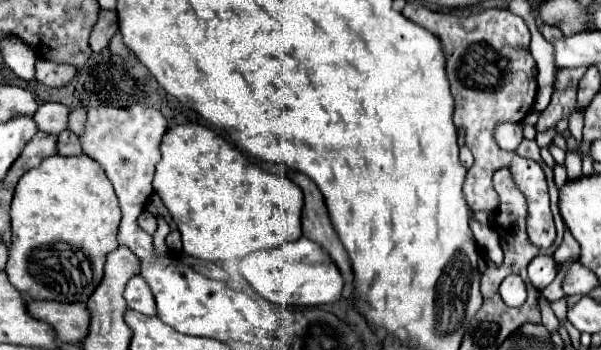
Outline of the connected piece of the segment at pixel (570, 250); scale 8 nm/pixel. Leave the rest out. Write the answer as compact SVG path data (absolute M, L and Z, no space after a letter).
M565 227L565 239L563 239L561 247L555 251L553 257L555 257L557 263L567 261L569 257L579 257L579 243L575 241L575 237L571 237L571 233L569 233L567 227Z

